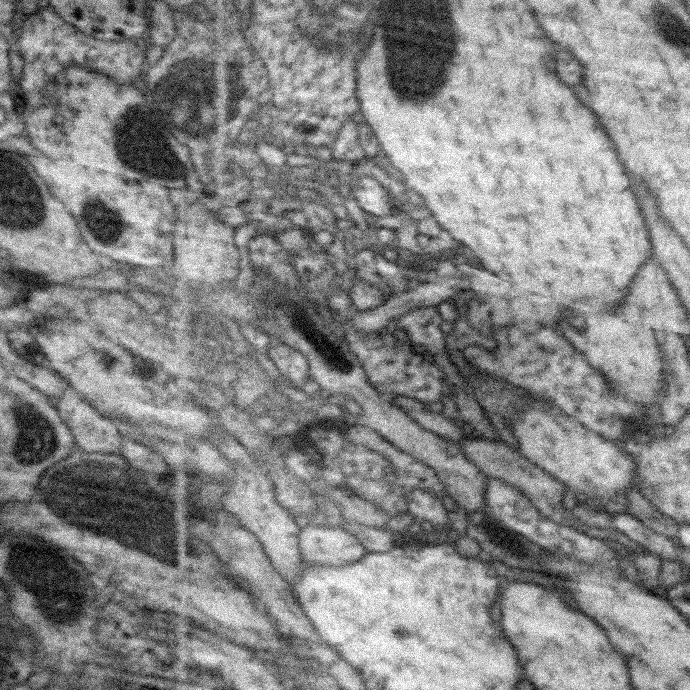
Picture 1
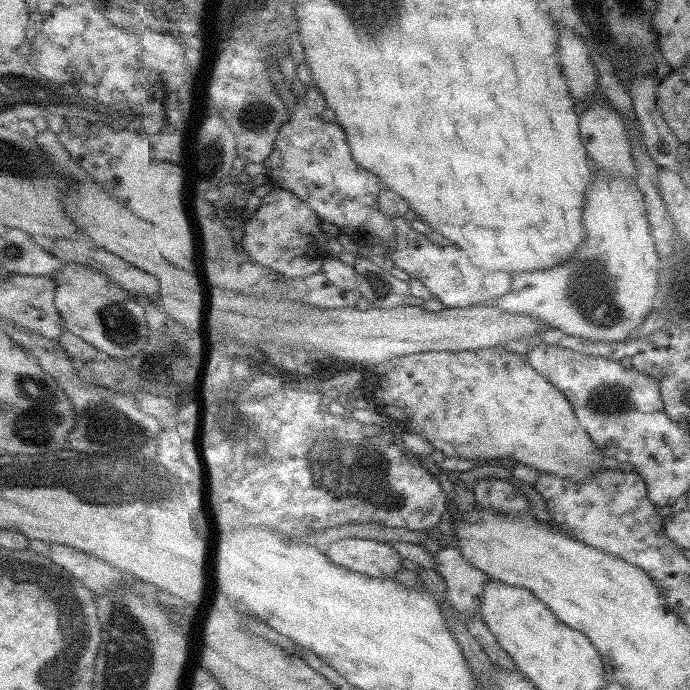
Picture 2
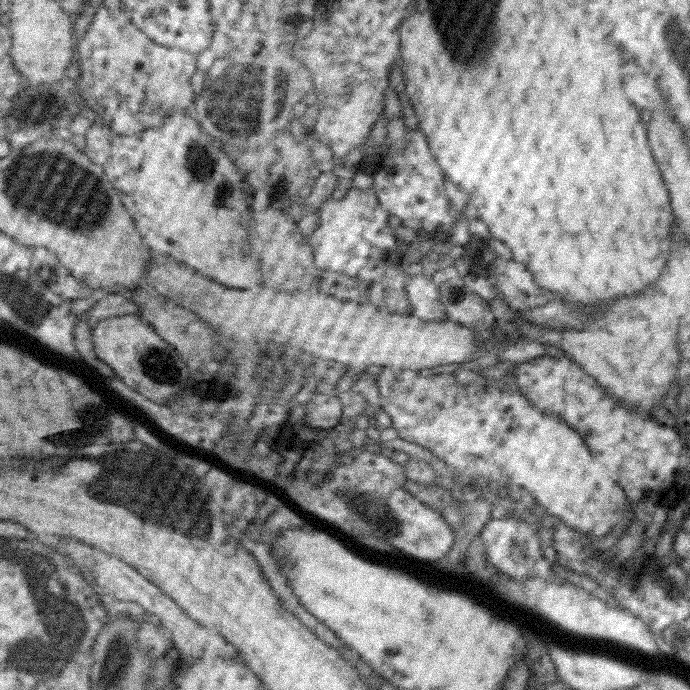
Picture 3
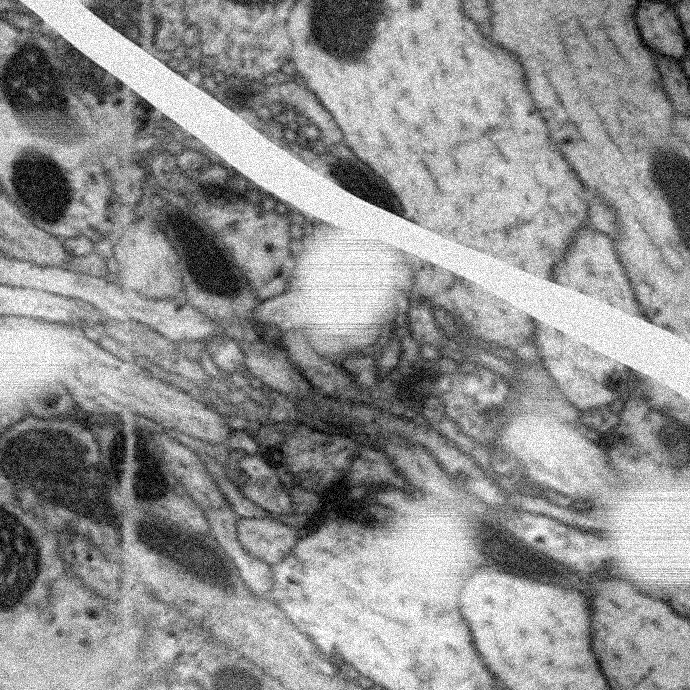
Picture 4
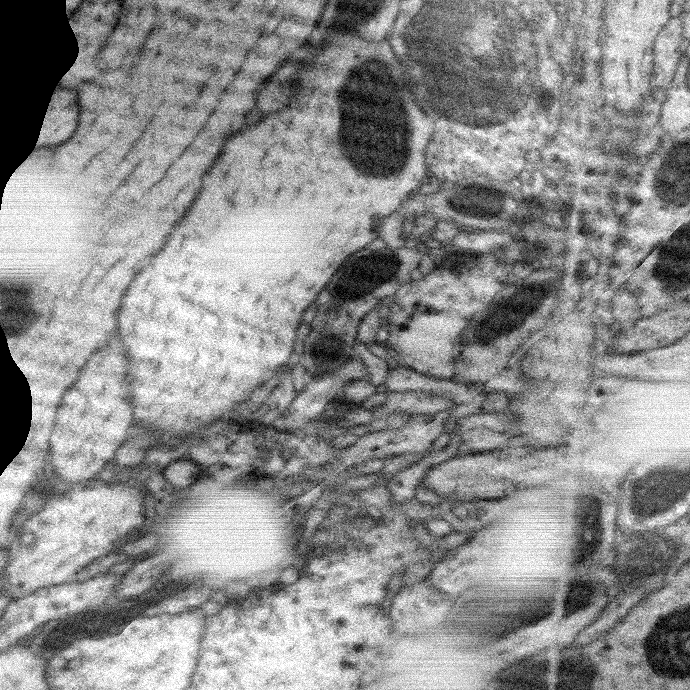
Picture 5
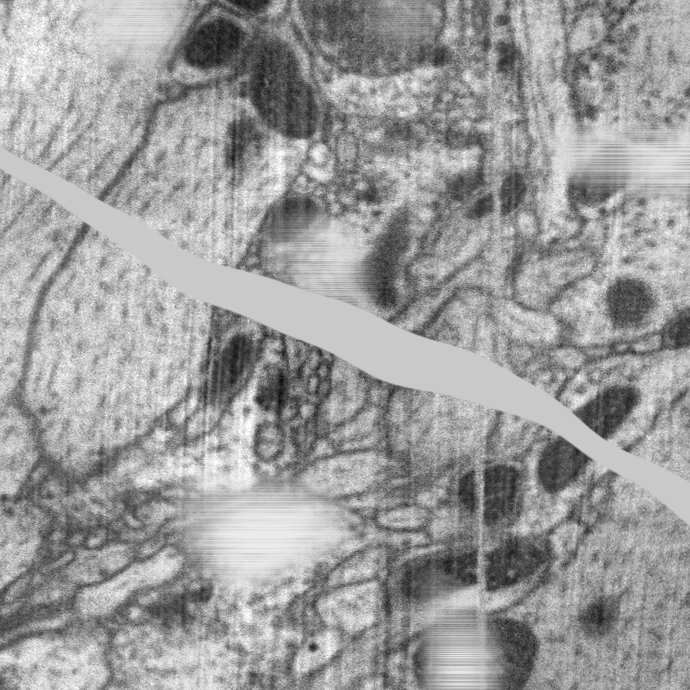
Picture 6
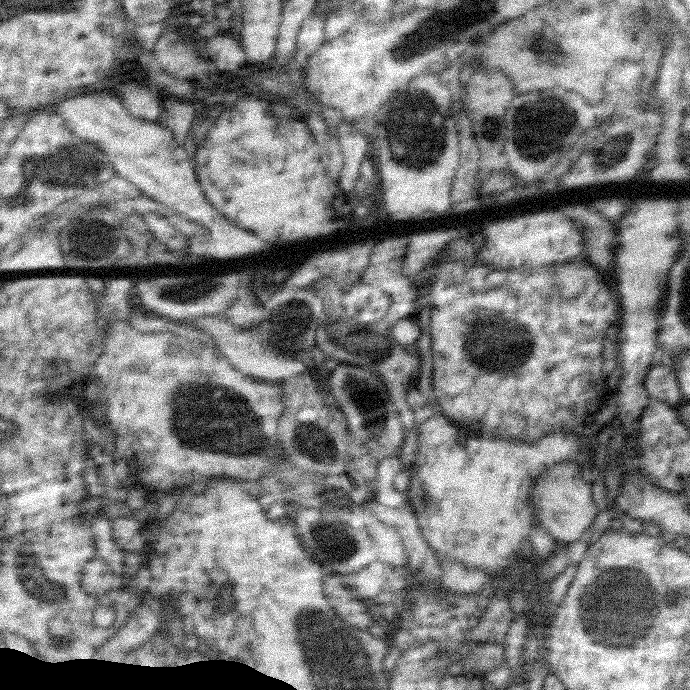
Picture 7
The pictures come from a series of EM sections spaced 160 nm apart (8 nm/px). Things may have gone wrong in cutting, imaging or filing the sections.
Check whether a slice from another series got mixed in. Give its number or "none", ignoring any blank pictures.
7

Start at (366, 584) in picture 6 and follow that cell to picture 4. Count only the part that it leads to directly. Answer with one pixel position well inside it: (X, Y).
(268, 539)

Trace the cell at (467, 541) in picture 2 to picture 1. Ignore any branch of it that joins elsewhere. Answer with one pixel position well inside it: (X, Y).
(682, 679)

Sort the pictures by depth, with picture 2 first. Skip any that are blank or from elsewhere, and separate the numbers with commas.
2, 3, 1, 4, 5, 6

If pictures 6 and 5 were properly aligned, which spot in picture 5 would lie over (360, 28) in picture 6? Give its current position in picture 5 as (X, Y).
(457, 78)

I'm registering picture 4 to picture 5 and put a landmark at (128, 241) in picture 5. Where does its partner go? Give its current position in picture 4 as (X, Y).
(589, 161)

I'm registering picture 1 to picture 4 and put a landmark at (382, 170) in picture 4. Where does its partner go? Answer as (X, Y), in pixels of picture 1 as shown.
(460, 234)

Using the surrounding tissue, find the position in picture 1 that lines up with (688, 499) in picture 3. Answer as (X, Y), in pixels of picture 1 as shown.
(665, 443)

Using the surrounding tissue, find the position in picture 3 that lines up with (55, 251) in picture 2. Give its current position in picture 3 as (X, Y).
(90, 281)

